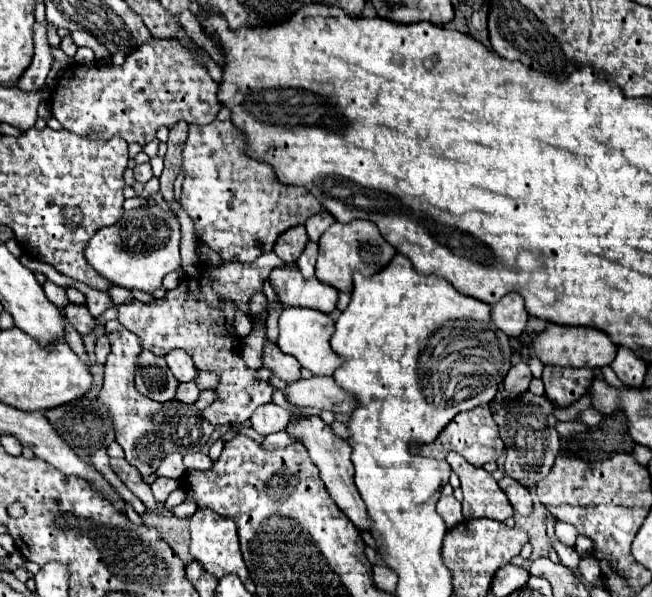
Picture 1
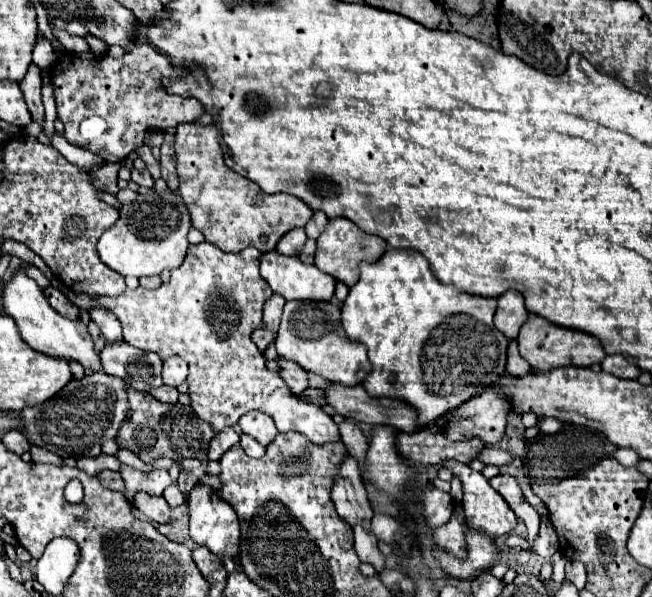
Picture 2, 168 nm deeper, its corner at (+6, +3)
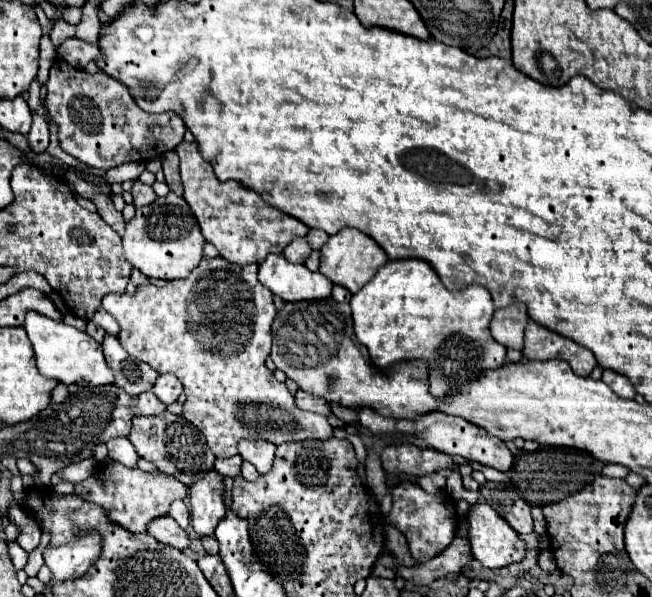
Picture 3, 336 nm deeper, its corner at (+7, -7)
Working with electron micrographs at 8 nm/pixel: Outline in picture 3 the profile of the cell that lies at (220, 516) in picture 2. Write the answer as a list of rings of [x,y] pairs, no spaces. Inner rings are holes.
[[[208,471],[190,487],[190,521],[198,537],[214,537],[216,525],[226,517],[222,487],[222,475],[216,471]]]

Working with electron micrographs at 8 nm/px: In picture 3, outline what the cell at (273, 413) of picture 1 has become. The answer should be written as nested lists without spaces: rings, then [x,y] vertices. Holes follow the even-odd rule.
[[[240,439],[238,441],[238,453],[244,461],[250,461],[258,473],[266,473],[272,467],[276,445],[266,439]]]

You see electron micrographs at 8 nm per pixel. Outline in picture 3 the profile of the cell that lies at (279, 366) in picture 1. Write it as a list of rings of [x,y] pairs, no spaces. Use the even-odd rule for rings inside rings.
[[[302,389],[296,391],[294,399],[296,399],[296,405],[300,409],[308,409],[308,411],[314,411],[314,413],[320,413],[320,415],[328,415],[330,413],[330,407],[328,407],[328,401],[326,399],[316,397],[312,393],[306,393]]]

